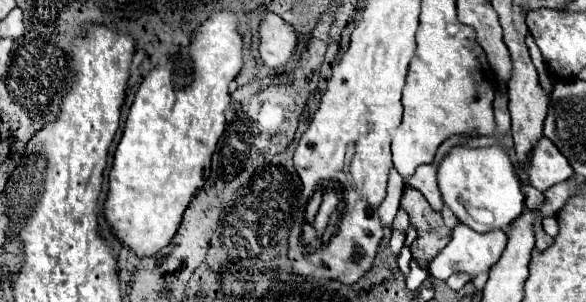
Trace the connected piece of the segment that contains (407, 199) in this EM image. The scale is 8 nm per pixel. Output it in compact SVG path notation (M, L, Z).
M404 188L400 208L410 216L410 226L414 226L418 232L410 246L412 256L422 268L428 268L436 254L450 242L452 230L442 222L442 216L430 208L422 192L416 188Z

